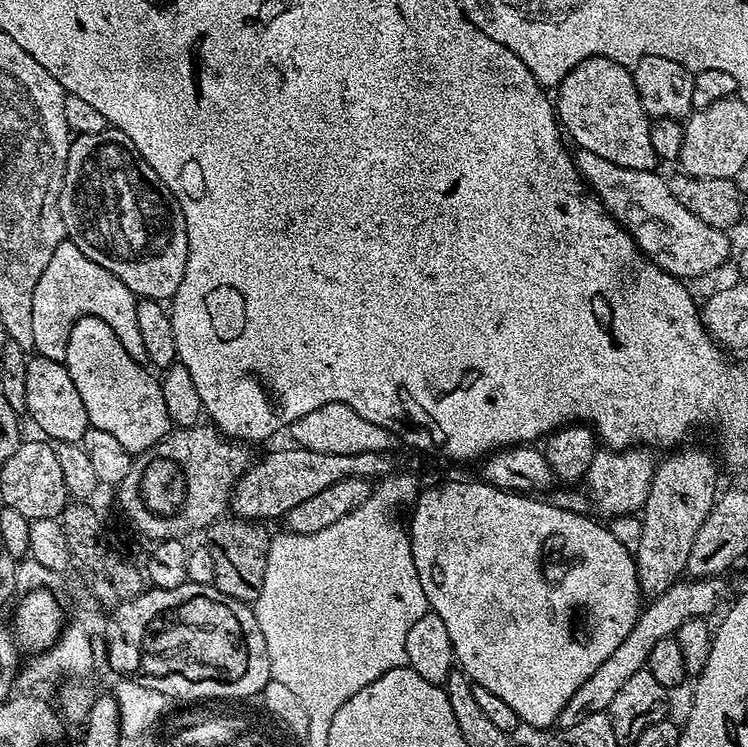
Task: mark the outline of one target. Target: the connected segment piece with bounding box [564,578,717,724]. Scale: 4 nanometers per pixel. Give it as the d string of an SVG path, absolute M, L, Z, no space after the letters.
M684 578L672 584L670 590L666 590L666 594L651 601L641 611L630 634L626 634L626 638L618 642L614 654L610 654L606 662L602 662L602 666L598 666L598 670L594 670L594 674L590 674L590 678L586 678L582 686L578 686L574 698L570 698L570 702L564 708L567 723L578 722L586 718L586 714L607 712L610 702L614 702L614 694L622 690L622 685L633 674L645 671L654 642L662 642L662 638L675 634L679 626L687 619L710 617L709 615L716 608L716 583L717 581L712 578Z

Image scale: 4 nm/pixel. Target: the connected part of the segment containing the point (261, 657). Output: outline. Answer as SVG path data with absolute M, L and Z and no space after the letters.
M196 594L190 596L178 604L170 604L162 610L158 610L152 618L144 620L144 628L142 628L142 638L140 638L140 646L138 646L138 668L128 668L123 677L125 680L138 678L138 686L146 686L150 690L158 690L162 694L166 694L173 701L176 700L216 700L216 702L226 702L226 688L230 688L230 702L238 698L238 688L244 688L244 698L252 698L263 693L268 681L272 679L272 671L270 670L270 658L266 650L266 638L262 638L262 630L256 621L255 611L249 605L244 604L241 600L234 602L226 602L226 598L212 598L208 594Z

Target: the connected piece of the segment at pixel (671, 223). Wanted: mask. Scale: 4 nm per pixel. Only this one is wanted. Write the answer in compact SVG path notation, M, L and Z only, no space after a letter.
M585 148L575 153L574 159L576 171L603 204L604 211L612 215L619 227L632 233L641 252L665 272L677 278L704 276L727 262L729 233L702 222L702 218L694 218L694 214L670 194L668 180L660 177L659 171L619 168L614 162L606 162L606 158L598 158L598 154L590 154Z

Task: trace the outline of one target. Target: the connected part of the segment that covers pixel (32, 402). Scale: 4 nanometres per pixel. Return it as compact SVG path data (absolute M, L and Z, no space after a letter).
M33 355L29 359L28 365L26 366L24 407L26 409L26 416L29 416L45 432L43 435L52 442L61 440L62 442L79 444L83 441L86 430L90 426L88 423L88 415L86 414L86 406L82 406L82 398L78 395L78 390L74 387L72 379L70 379L68 369L59 360L42 358L38 355Z

